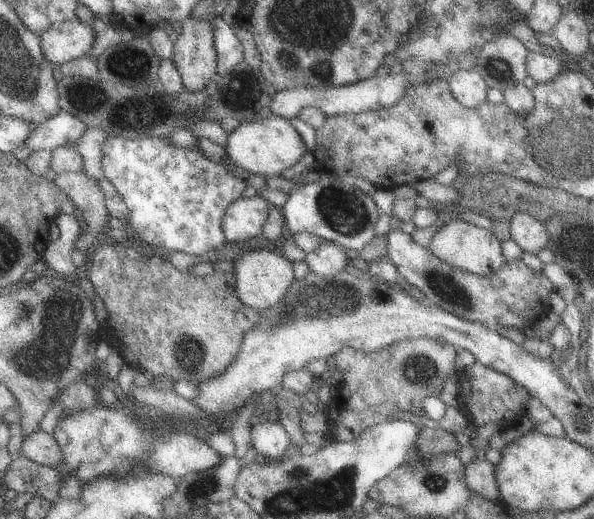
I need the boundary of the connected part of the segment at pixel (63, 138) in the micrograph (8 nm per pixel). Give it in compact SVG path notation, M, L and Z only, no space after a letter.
M62 106L55 117L47 120L29 134L23 146L32 152L39 150L52 152L57 146L69 146L71 142L77 143L85 132L85 124L77 116L73 117L73 114L69 114Z

